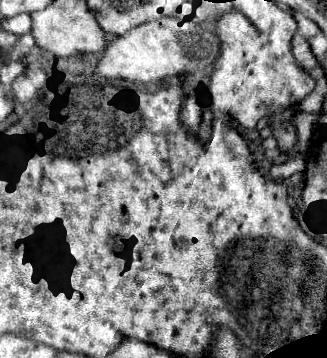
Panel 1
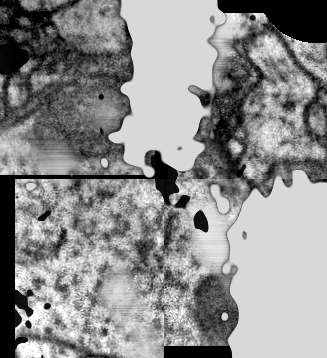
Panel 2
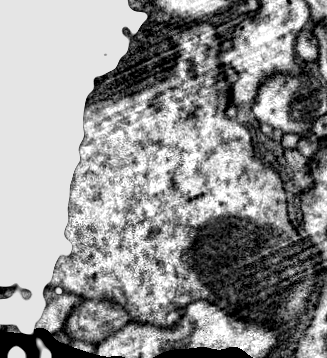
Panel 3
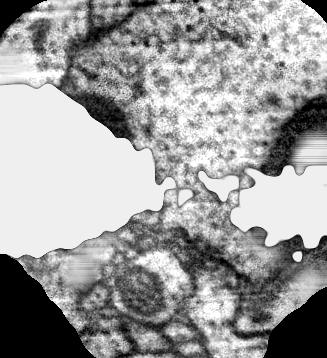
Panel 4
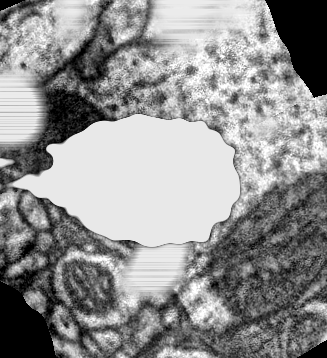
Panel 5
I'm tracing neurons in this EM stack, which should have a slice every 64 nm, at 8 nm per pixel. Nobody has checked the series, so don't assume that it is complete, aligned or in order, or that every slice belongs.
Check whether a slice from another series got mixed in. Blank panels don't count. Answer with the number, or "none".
none

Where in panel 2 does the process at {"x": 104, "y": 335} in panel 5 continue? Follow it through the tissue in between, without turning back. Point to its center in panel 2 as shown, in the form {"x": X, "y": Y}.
{"x": 317, "y": 118}

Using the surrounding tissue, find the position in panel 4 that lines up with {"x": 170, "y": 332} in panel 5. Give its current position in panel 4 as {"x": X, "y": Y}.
{"x": 237, "y": 301}

